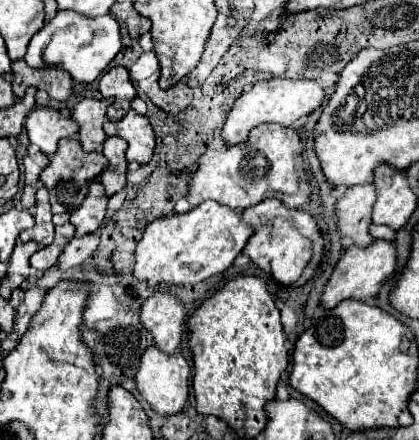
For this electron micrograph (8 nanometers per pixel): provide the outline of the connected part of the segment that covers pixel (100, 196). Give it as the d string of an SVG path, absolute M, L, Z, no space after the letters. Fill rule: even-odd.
M93 181L89 185L89 193L83 205L71 215L71 223L75 225L75 237L83 237L97 231L105 219L105 207L107 207L105 187L99 181Z

